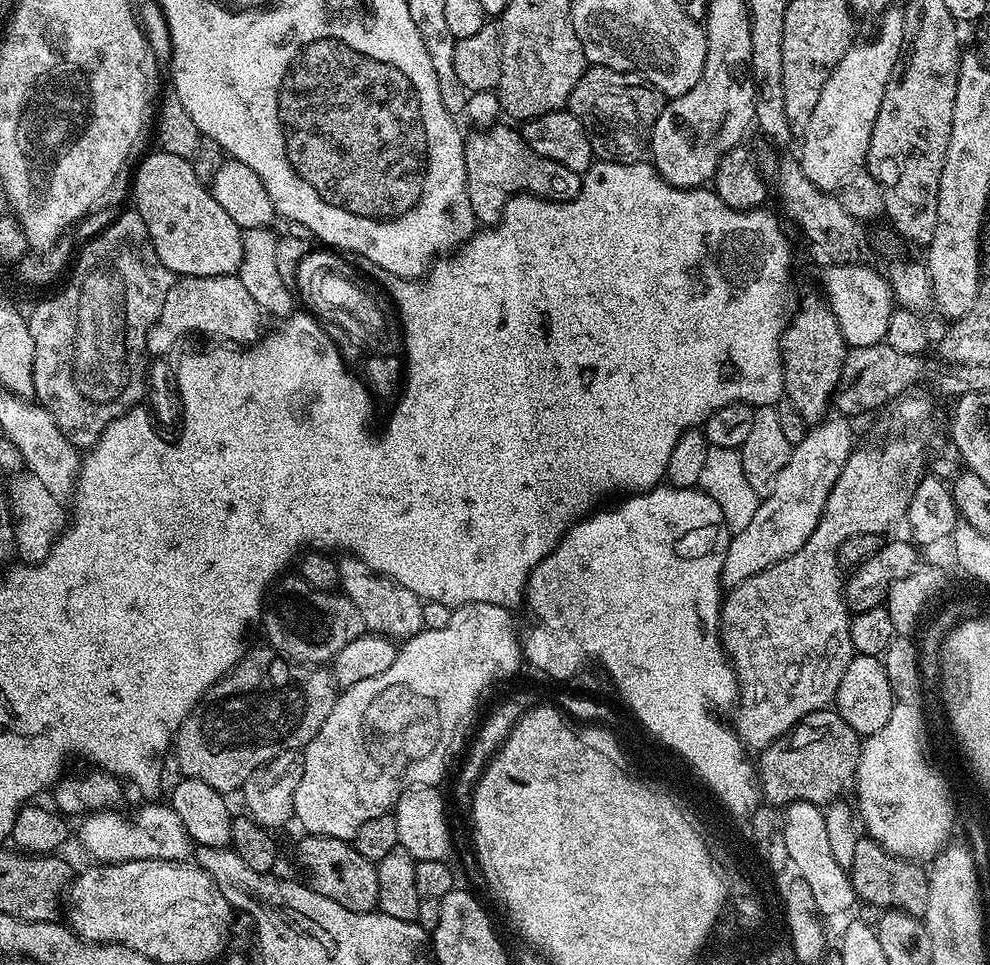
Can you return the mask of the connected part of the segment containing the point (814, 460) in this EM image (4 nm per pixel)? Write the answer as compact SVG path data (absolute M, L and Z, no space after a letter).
M832 416L817 425L813 425L802 442L793 445L790 458L786 466L773 480L768 495L759 503L759 506L744 530L735 533L730 539L723 560L723 574L721 583L728 588L740 585L746 578L753 577L756 573L776 565L784 557L789 557L805 544L806 539L817 528L821 515L824 512L825 502L828 501L829 492L833 489L834 482L841 476L848 461L849 454L854 451L854 432L850 426L851 421L841 416Z

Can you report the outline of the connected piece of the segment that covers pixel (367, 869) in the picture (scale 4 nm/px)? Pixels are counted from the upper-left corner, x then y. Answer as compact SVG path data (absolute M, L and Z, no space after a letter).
M311 834L301 837L296 852L300 855L301 866L308 871L307 883L314 891L354 912L371 912L377 907L378 874L373 861L362 858L362 854L358 854L358 850L347 840Z

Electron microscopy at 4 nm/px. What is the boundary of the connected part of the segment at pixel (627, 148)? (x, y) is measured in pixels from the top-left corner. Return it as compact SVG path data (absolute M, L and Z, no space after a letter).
M585 67L578 86L570 94L566 108L582 122L592 138L592 150L605 160L623 161L631 152L649 143L654 122L662 114L666 97L651 79L639 72L619 72L613 68Z

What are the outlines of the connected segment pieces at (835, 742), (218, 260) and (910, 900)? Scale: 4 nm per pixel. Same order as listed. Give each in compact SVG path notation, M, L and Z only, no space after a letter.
M831 707L819 708L809 714L806 723L801 722L784 736L779 736L772 744L768 744L759 753L758 787L765 801L785 806L796 800L805 800L819 806L827 806L834 800L847 797L853 791L856 782L856 771L860 761L862 736L851 728L850 723L843 720L839 712Z
M154 150L140 164L136 172L136 185L132 192L136 195L135 211L146 222L146 230L152 239L154 250L163 264L177 277L186 276L230 276L236 274L243 260L242 229L218 206L211 191L198 178L193 161Z
M861 838L854 846L854 862L850 869L855 895L868 904L877 904L880 910L900 909L912 916L923 917L928 897L928 872L919 863L887 852L878 841Z

